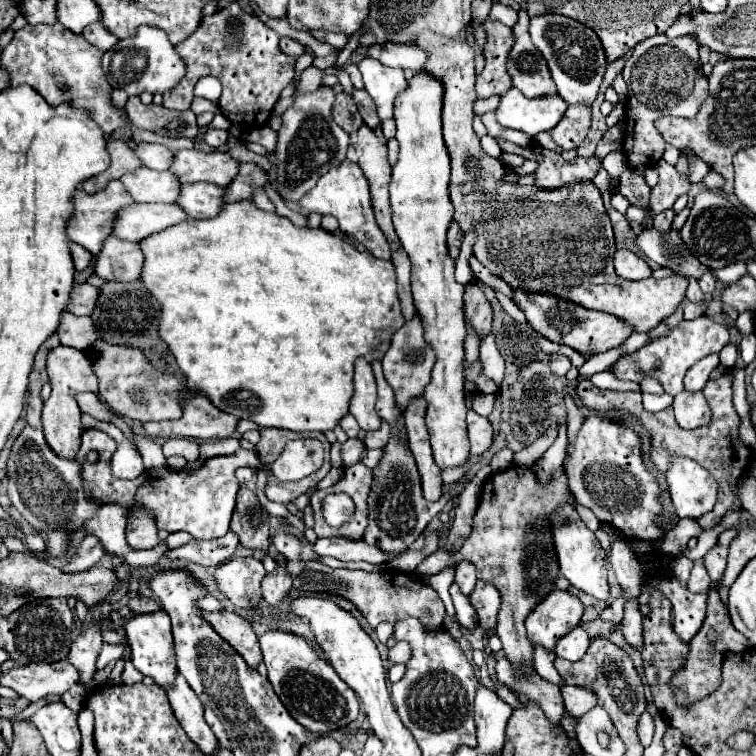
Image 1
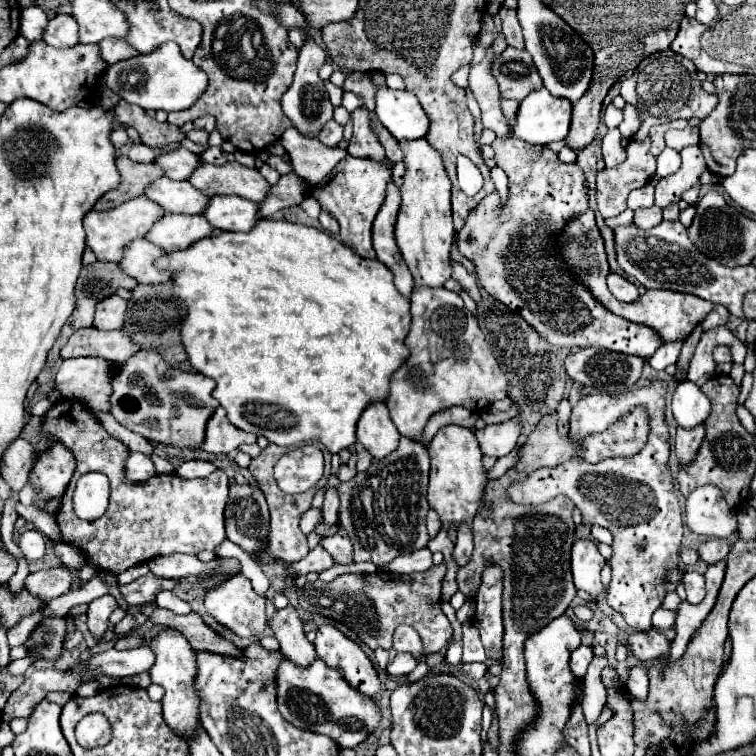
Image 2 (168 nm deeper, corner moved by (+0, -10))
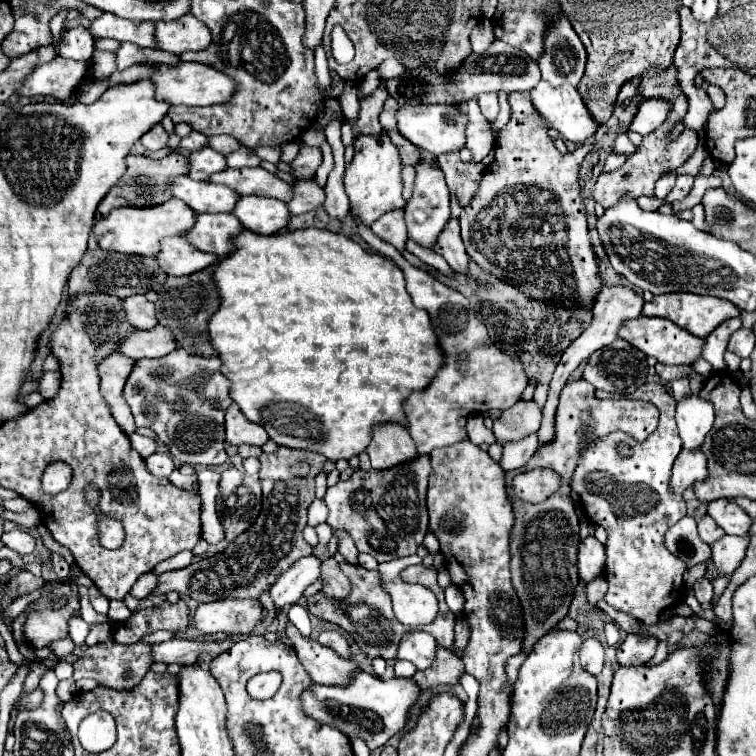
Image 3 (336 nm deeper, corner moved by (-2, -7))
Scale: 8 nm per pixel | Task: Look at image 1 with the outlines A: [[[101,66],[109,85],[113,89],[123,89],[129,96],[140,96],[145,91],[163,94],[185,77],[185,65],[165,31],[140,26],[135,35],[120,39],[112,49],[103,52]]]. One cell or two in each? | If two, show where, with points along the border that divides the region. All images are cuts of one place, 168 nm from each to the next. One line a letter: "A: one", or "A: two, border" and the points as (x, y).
A: one

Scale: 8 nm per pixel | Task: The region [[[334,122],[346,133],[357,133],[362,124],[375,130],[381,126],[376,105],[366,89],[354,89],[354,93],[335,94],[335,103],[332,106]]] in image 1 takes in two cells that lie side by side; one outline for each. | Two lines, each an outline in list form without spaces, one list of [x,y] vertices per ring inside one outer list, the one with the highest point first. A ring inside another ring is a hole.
[[[355,88],[351,97],[353,98],[354,103],[356,103],[358,112],[360,113],[365,125],[372,130],[381,126],[381,119],[378,117],[376,105],[366,89]]]
[[[344,91],[335,94],[332,117],[334,122],[348,134],[357,133],[361,125],[364,124],[353,98]]]

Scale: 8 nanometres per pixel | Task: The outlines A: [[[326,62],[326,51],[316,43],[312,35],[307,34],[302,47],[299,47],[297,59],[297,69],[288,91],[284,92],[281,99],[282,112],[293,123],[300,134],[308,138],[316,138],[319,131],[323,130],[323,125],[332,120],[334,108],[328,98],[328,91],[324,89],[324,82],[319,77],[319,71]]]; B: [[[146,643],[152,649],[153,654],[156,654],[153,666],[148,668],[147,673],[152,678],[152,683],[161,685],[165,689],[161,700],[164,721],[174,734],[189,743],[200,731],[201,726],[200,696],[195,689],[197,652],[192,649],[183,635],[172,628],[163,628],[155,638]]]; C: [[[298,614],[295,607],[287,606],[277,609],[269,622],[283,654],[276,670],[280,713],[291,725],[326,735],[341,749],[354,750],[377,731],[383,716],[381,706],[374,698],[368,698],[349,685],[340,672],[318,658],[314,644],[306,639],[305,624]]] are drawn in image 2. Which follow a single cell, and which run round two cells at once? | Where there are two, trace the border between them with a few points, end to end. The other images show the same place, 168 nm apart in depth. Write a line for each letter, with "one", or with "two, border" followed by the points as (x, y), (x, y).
A: one
B: one
C: two, border (283, 658), (287, 658), (302, 667), (307, 666), (317, 658)

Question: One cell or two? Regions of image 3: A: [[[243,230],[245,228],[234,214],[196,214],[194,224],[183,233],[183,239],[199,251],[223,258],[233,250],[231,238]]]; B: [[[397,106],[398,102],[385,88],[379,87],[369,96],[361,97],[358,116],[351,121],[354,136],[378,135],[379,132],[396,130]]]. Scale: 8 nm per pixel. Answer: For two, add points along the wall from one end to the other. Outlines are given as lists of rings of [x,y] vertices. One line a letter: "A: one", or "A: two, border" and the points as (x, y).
A: one
B: two, border (388, 94), (381, 105), (378, 115), (379, 124), (383, 130)

